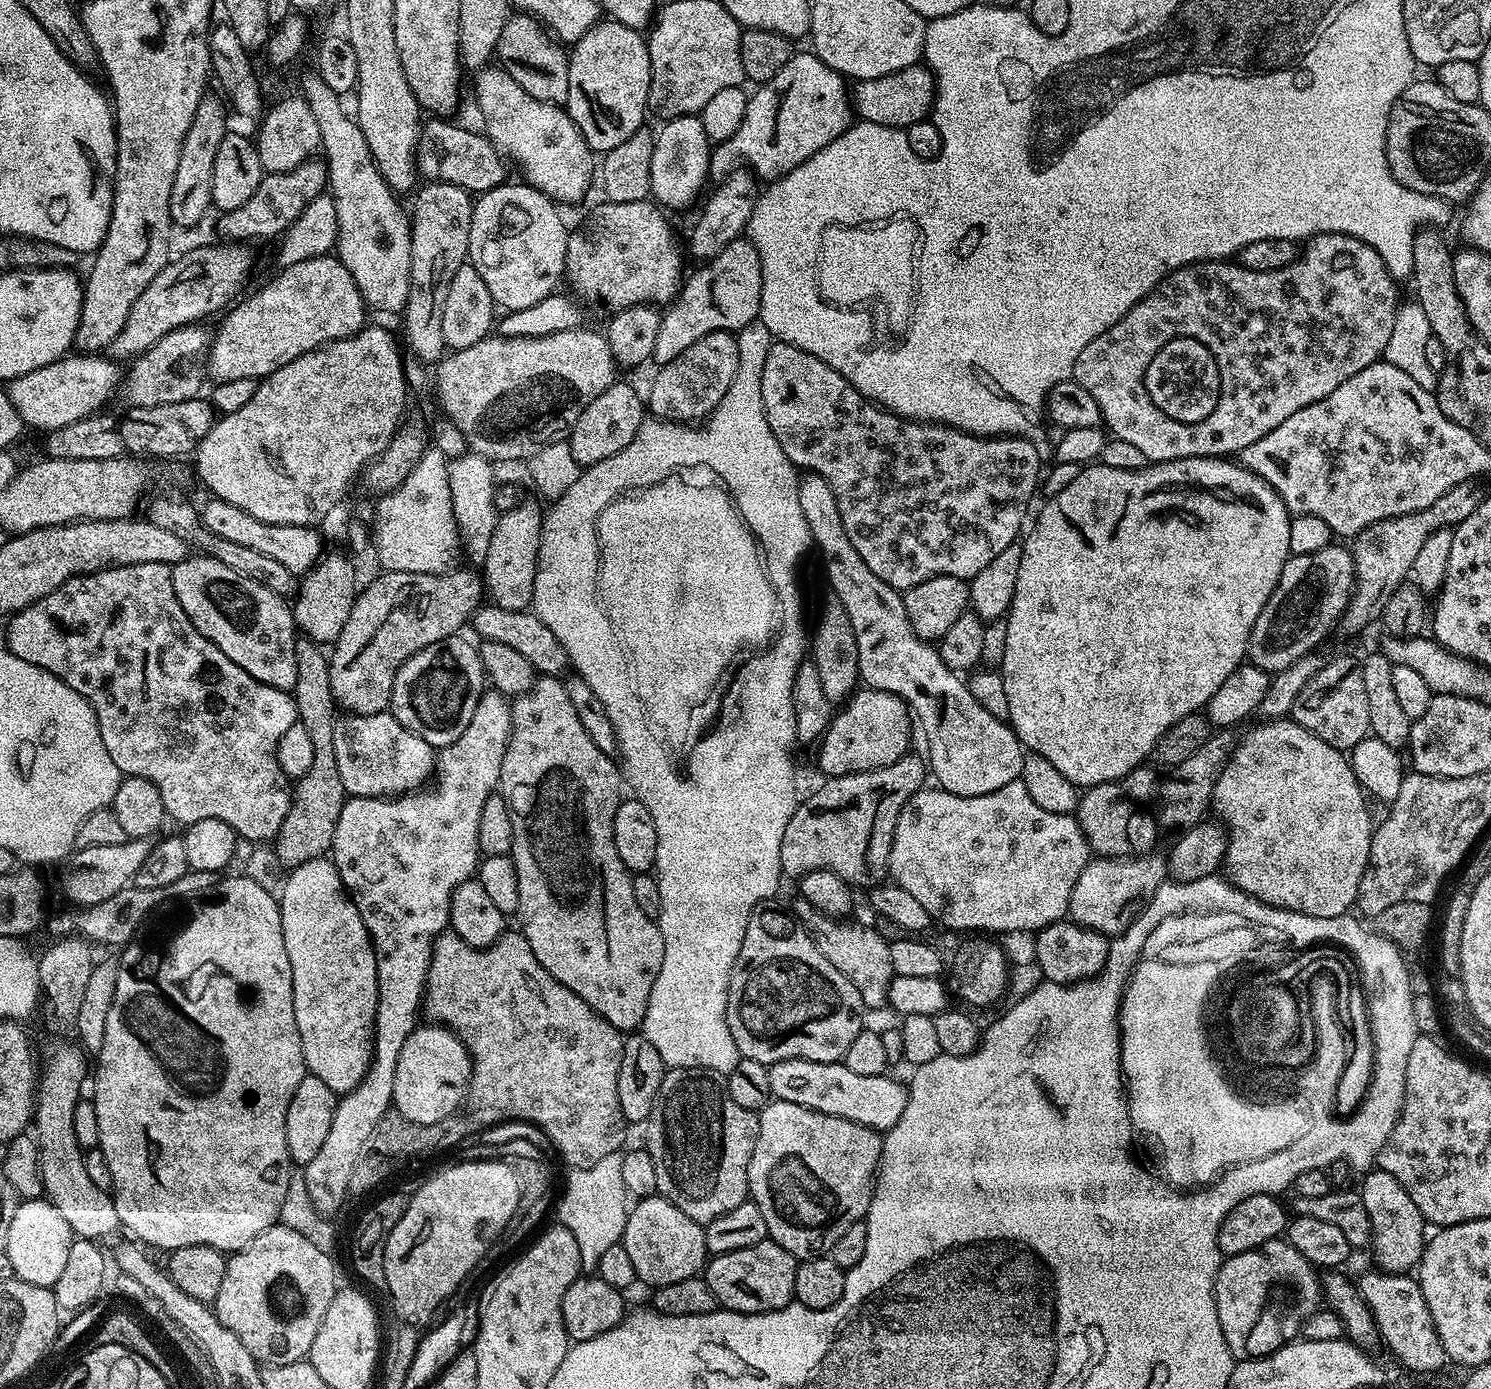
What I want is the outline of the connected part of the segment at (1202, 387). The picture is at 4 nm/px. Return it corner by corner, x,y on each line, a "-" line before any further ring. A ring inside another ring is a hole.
1333,232
1311,237
1303,245
1298,259
1290,267
1282,270
1255,272
1254,270
1246,270
1239,262
1225,262
1223,260
1188,264
1177,272
1171,272
1167,280
1163,280
1150,295
1142,298
1125,316
1118,322
1114,322
1114,326
1110,326
1110,330
1098,334
1098,338
1094,338
1094,342
1090,342
1090,346
1086,346
1082,350
1082,354
1078,354
1078,362
1074,362
1071,379
1075,380
1083,389
1088,390
1094,401
1098,402
1103,427
1109,433
1112,431
1113,437
1138,446
1148,462
1194,458
1195,456
1228,458
1233,454
1239,454
1246,446
1258,442
1258,438
1270,434
1270,430
1274,430
1274,426
1282,426
1282,422
1286,422
1286,418
1290,418
1290,414
1298,414
1298,410
1326,398
1326,394
1334,394
1334,390
1338,390
1338,386
1342,386
1342,382
1346,382
1346,378
1354,378
1354,374
1358,374
1358,370
1366,370
1366,366
1376,363
1383,357
1386,342
1390,342
1390,334
1394,330
1394,318
1398,307
1396,288
1398,288
1397,281
1393,280
1392,275
1386,270
1386,262
1382,262
1378,250
1374,250
1369,244
1353,236
1334,234
-
1178,344
1188,346
1186,350
1180,350
1180,358
1188,358
1188,362
1190,362
1190,428
1176,424
1176,422
1168,422
1158,410
1154,410
1154,406
1150,404
1150,400
1146,396
1144,368
1150,364
1152,358
1158,356
1158,352
1178,348

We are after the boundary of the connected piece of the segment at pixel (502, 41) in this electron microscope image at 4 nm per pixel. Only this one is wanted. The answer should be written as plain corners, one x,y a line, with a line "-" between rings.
509,15
506,26
498,38
496,56
504,71
511,74
514,82
518,82
518,86
522,86
522,90
526,90
530,98
538,98
538,102
543,104
567,105
570,90
569,53
559,43
549,39
527,15

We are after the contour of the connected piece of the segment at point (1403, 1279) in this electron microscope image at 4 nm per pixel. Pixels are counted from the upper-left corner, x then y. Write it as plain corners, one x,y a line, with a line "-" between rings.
1383,1270
1375,1271
1376,1272
1362,1273
1360,1280
1358,1279
1358,1287
1360,1289
1360,1296
1372,1311
1372,1317
1376,1322
1376,1330
1382,1344
1385,1344
1385,1346
1412,1371
1436,1371
1438,1368
1442,1367
1443,1364
1446,1364
1446,1357
1442,1342
1436,1333
1434,1318
1430,1316
1430,1306
1426,1306
1426,1298
1420,1289
1419,1279
1399,1272
1385,1272

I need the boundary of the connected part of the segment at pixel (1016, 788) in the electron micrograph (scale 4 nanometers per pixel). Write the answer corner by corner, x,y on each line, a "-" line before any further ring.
1021,779
1002,786
1002,790
994,790
990,794
981,796
959,796
953,792
945,792
939,786
925,786
914,795
907,797
899,805
899,810
898,822
894,826
888,870
895,884
909,892
927,910
937,925
945,924
948,928
965,928
970,932
968,934
994,934
990,932
1029,932
1032,934
1047,924
1054,924
1065,919
1070,894
1074,890
1074,882
1078,882
1078,874
1082,874
1082,870
1088,864
1090,849
1075,815
1060,815
1042,810
1030,798
1029,791
1026,790

